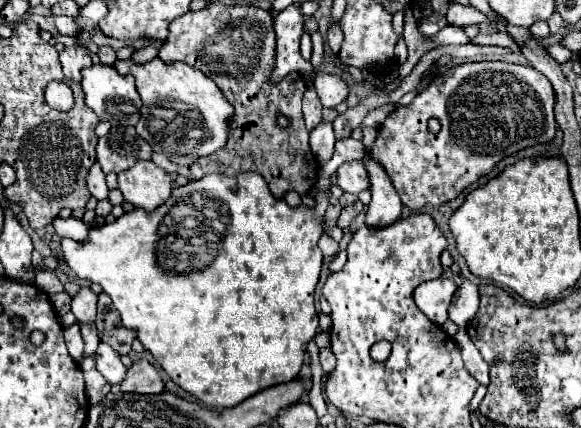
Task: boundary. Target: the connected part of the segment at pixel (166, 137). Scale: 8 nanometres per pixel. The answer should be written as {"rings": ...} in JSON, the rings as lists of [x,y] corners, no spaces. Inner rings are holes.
{"rings":[[[153,58],[145,64],[137,64],[133,60],[123,60],[123,62],[117,60],[115,66],[117,68],[127,66],[127,72],[137,80],[137,92],[145,108],[141,108],[141,120],[135,128],[137,128],[137,134],[151,144],[153,152],[165,154],[175,164],[191,166],[197,158],[209,156],[221,146],[225,146],[227,118],[233,114],[233,106],[225,100],[225,96],[209,76],[201,74],[199,70],[191,68],[185,62],[165,64],[161,58]],[[169,98],[181,100],[187,104],[187,112],[181,112],[183,122],[175,130],[167,130],[169,122],[173,120],[165,120],[157,116],[159,108],[165,108],[163,102]]]}

